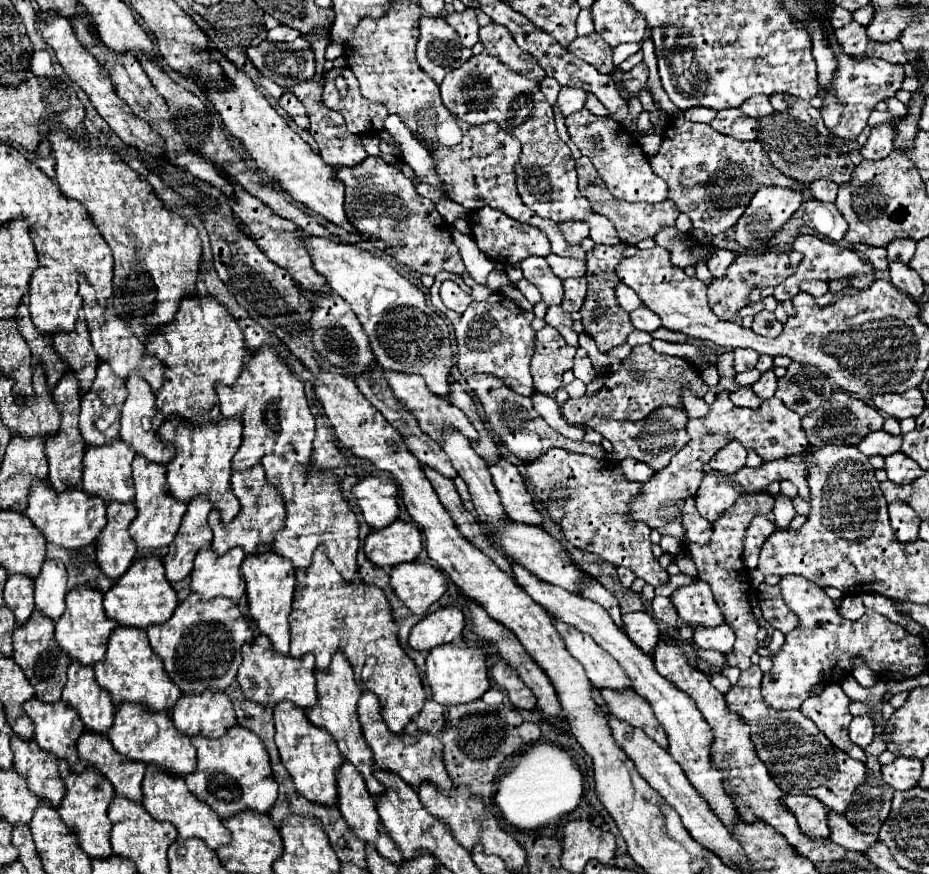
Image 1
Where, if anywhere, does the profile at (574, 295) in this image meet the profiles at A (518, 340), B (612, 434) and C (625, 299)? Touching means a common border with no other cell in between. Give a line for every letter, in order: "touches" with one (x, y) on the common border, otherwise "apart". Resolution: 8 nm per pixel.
A: apart
B: apart
C: apart

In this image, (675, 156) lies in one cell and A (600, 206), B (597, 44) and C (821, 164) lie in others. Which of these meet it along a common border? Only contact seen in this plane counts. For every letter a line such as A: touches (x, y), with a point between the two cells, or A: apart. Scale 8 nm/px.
A: touches (674, 204)
B: apart
C: touches (774, 165)

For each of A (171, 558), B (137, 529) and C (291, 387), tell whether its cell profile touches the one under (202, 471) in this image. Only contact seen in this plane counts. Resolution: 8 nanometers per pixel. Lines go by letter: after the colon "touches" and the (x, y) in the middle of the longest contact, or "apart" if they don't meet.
A: touches (205, 498)
B: touches (168, 490)
C: touches (241, 437)

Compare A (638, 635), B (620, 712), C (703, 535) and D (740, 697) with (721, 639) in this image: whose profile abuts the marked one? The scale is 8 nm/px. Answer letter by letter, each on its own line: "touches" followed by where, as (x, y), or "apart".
A: apart
B: apart
C: apart
D: apart

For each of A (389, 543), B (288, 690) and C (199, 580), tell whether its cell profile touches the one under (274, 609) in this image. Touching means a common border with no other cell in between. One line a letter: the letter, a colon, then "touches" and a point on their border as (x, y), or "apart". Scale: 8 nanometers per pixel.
A: apart
B: touches (272, 646)
C: touches (243, 575)

